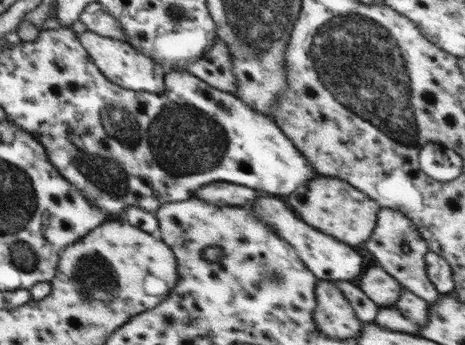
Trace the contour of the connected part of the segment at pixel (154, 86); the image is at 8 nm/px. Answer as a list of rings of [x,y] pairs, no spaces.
[[[91,31],[81,33],[80,40],[83,48],[90,54],[91,60],[98,66],[101,74],[117,86],[138,93],[160,93],[165,89],[163,67],[151,57],[139,53],[131,43],[104,37]]]

